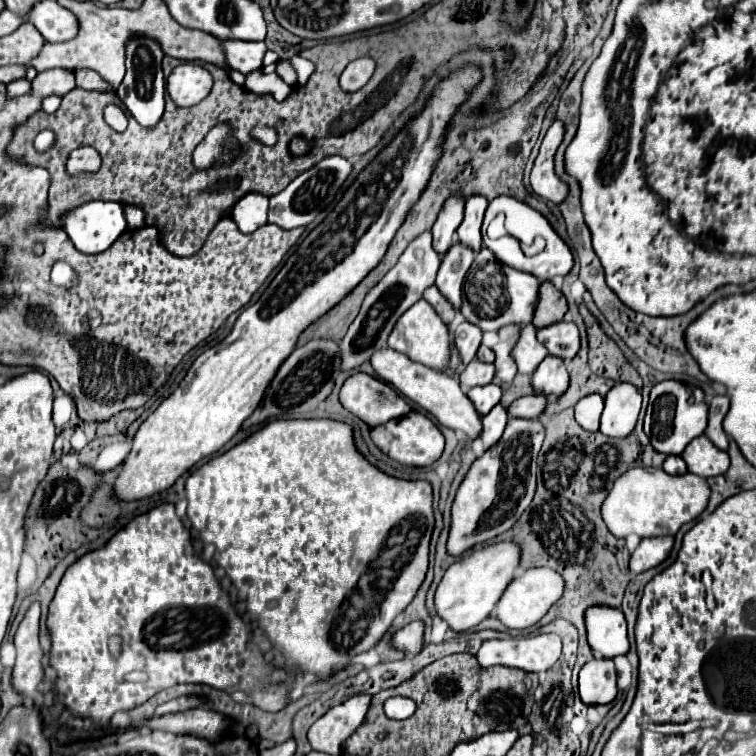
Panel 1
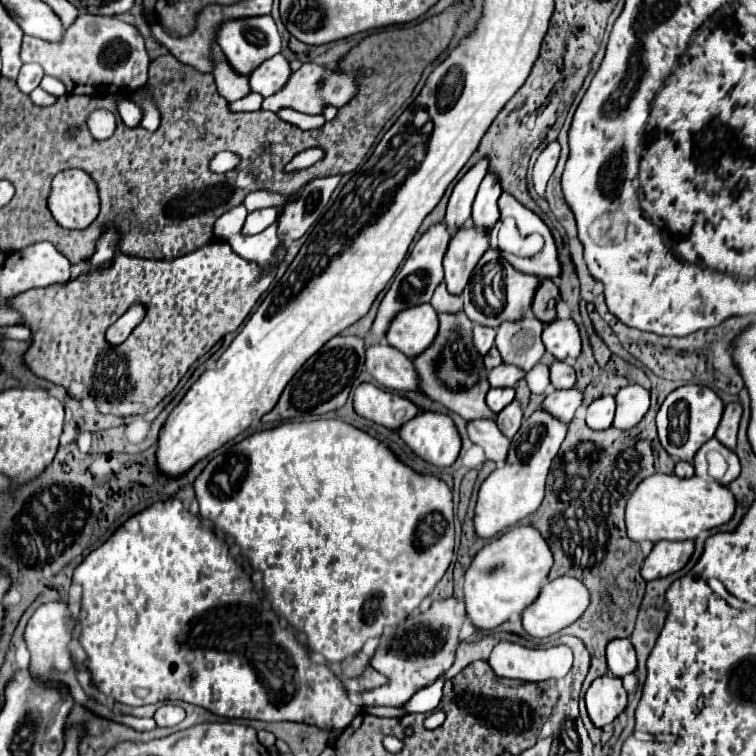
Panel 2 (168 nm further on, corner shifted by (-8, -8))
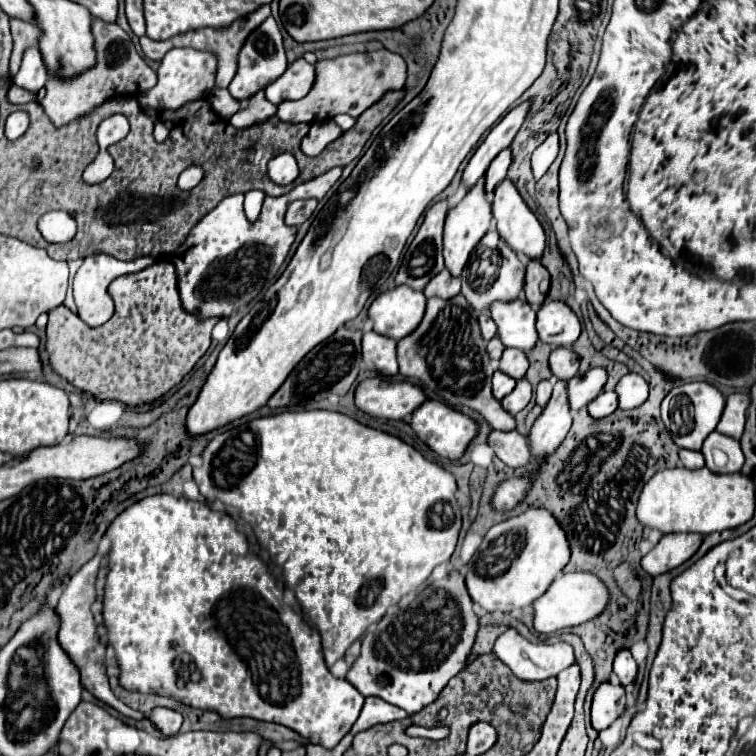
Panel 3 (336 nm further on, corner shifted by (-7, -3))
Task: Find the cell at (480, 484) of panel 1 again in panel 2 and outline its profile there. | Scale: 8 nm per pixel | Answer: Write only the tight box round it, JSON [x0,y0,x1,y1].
[474,409,566,539]

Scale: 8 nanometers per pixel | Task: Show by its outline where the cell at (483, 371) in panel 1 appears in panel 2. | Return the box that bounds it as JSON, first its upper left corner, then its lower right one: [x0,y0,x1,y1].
[488,363,524,387]

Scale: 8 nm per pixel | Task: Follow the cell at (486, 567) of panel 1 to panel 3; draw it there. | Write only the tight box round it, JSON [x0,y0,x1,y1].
[467,508,571,612]

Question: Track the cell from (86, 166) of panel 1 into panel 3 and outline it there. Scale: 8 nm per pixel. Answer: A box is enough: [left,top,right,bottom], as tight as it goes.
[47,262,217,408]

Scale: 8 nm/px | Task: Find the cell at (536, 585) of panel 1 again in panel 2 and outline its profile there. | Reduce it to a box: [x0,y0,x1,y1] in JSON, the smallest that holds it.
[522,577,588,637]

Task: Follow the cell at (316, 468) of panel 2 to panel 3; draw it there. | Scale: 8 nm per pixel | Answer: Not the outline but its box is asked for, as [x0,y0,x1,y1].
[193,410,461,666]

